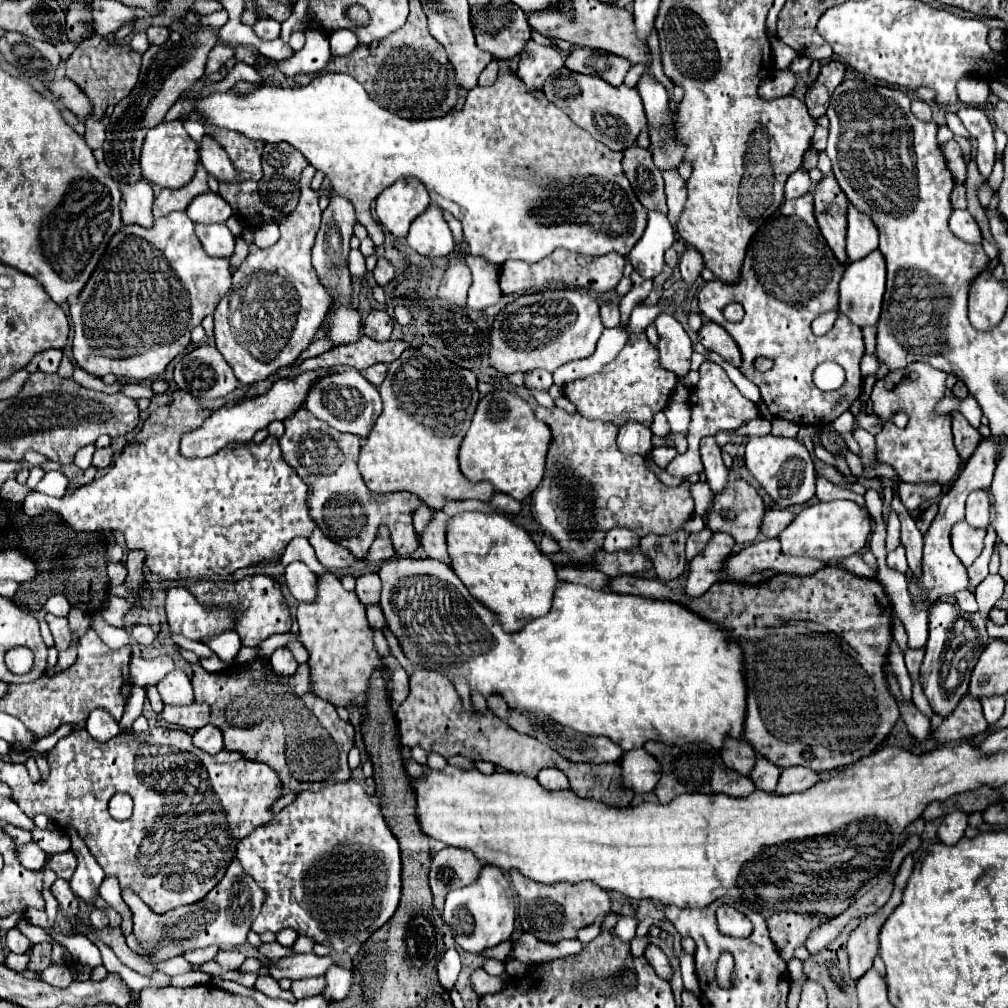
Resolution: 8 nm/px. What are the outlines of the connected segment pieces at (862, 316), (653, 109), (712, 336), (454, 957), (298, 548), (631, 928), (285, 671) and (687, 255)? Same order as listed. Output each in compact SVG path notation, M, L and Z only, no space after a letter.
M871 251L867 257L853 261L845 267L843 279L839 283L839 311L859 327L877 325L883 293L885 293L885 259L879 251Z
M643 75L637 83L637 91L643 99L645 105L645 113L647 113L647 121L653 127L663 127L665 125L665 113L667 113L667 91L661 83L657 83L651 75Z
M709 321L699 329L697 335L699 335L699 341L703 343L703 347L707 347L709 351L719 353L733 367L739 367L741 351L737 347L737 343L731 339L731 335L721 325Z
M449 949L441 961L437 963L437 979L439 979L439 985L445 989L445 991L451 991L455 987L455 981L457 981L457 975L461 971L461 963L459 963L459 955L455 949Z
M295 537L295 539L287 545L287 549L285 549L283 557L281 557L281 565L287 567L287 565L293 563L293 561L303 561L303 563L309 565L317 575L327 573L327 569L317 561L315 551L313 551L311 543L307 541L307 537Z
M621 917L617 927L613 929L613 933L615 933L615 937L619 937L623 941L631 941L635 937L635 929L637 929L635 917Z
M279 647L273 655L271 655L271 667L277 675L293 675L297 671L297 661L295 657L291 655L289 649L285 647Z
M691 245L685 247L685 251L681 253L681 261L679 261L679 271L683 275L683 283L685 285L695 283L695 279L703 271L703 267L705 267L705 261L703 261L703 255L699 253L699 249L695 249Z

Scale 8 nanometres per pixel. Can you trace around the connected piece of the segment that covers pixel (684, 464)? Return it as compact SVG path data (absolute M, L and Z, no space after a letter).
M705 361L701 367L699 367L699 383L695 385L693 389L693 395L689 397L689 405L691 405L691 411L693 411L693 417L691 417L691 423L689 423L689 433L687 433L688 449L683 455L677 455L671 465L667 467L667 473L673 475L673 477L679 477L679 479L685 479L687 475L691 473L701 473L703 471L703 465L701 465L701 457L699 452L699 441L707 435L717 435L719 431L737 431L739 427L743 427L745 423L749 423L751 419L757 419L759 417L759 409L753 401L745 399L739 389L731 383L731 379L727 377L725 369L711 363L711 361Z

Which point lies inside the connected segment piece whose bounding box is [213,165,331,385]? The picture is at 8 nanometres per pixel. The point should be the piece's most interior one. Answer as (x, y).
(276, 304)

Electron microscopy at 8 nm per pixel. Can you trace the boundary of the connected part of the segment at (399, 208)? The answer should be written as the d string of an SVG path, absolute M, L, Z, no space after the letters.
M407 177L387 187L375 203L379 223L395 237L407 237L409 225L431 205L431 199L423 183L415 177Z

